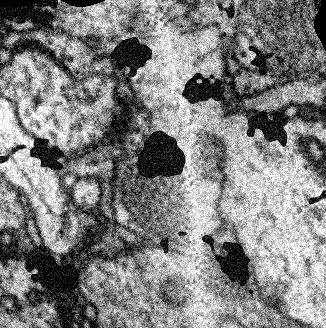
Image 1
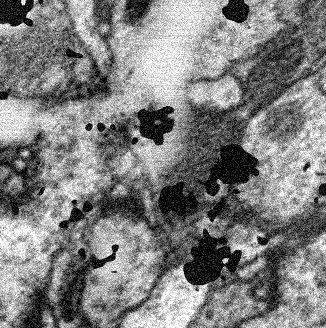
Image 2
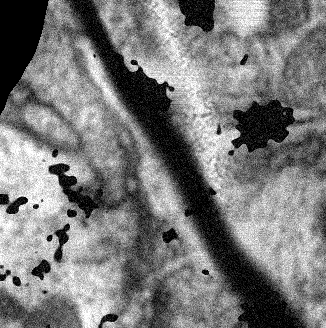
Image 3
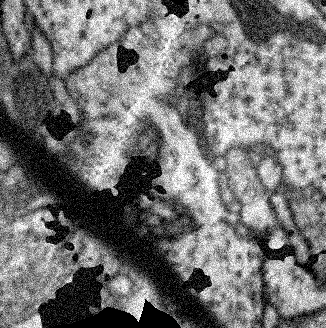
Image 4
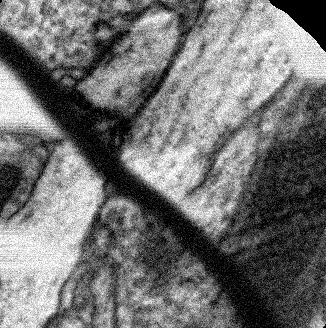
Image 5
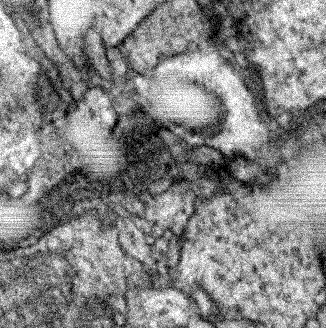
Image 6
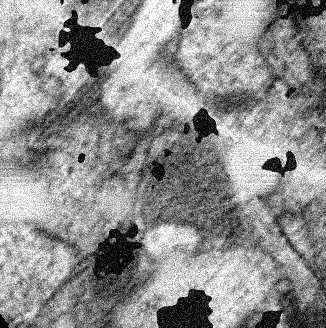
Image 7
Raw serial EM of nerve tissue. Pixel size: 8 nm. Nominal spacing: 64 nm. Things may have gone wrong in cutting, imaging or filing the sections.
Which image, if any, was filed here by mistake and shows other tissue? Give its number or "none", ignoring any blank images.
5

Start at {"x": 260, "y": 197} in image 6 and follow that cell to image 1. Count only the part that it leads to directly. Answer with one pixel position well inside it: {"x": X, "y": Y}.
{"x": 66, "y": 114}

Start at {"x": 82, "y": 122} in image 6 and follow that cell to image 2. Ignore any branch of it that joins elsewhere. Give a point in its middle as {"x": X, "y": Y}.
{"x": 223, "y": 95}

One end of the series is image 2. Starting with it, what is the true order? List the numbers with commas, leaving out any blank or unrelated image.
2, 1, 7, 3, 4, 6

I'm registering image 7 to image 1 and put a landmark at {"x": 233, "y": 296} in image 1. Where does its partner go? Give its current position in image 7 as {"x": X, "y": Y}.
{"x": 93, "y": 288}

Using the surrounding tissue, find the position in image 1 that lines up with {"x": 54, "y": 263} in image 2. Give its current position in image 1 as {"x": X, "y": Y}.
{"x": 75, "y": 41}

